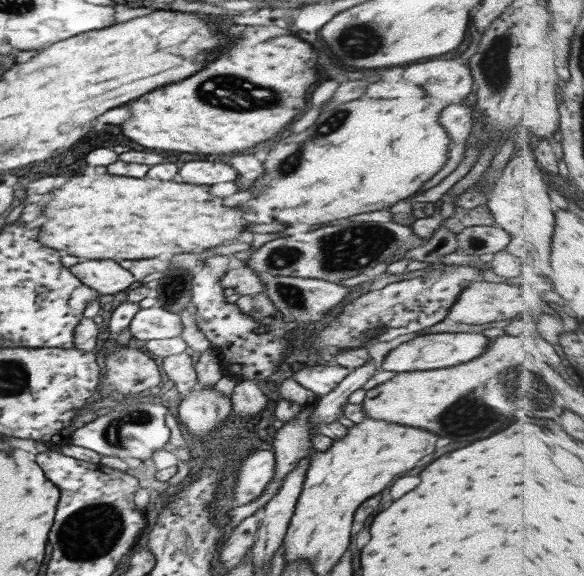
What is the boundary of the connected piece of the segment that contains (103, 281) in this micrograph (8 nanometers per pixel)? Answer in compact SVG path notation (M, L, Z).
M105 259L79 261L69 270L98 295L116 295L130 287L135 277L119 262Z

